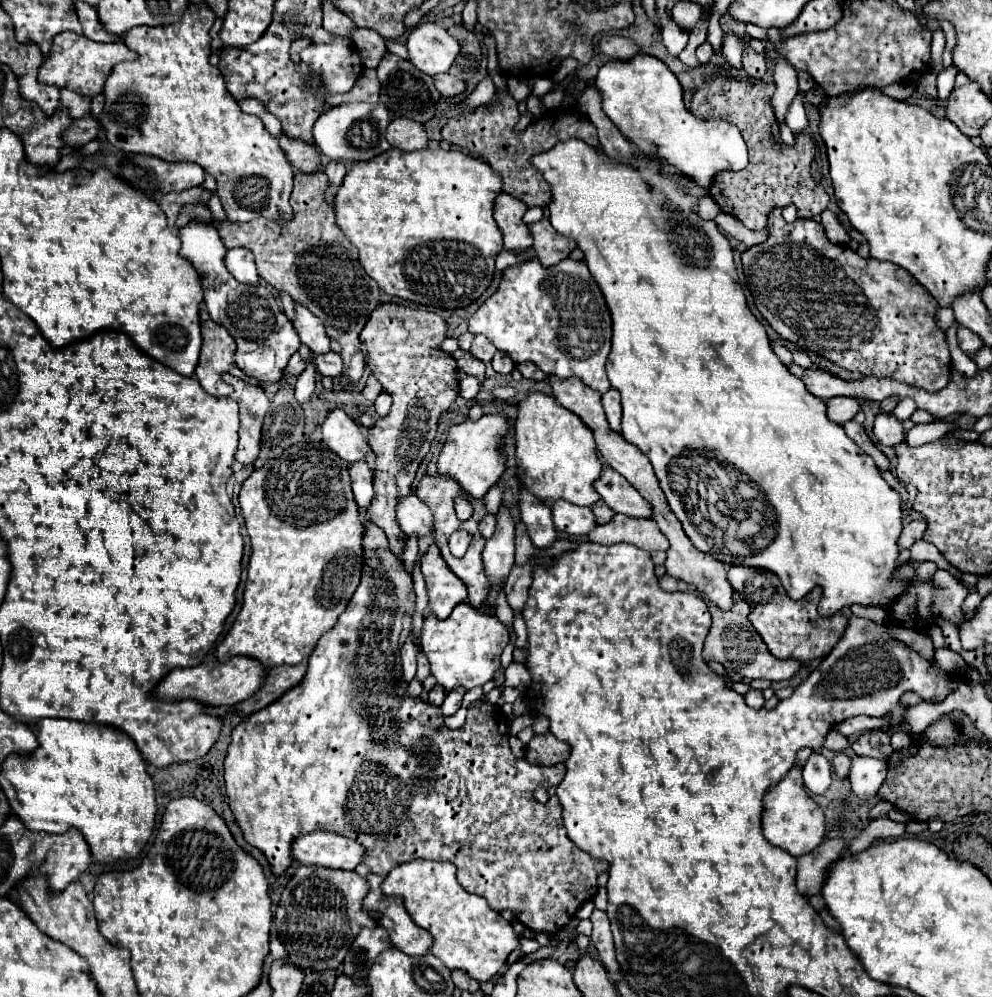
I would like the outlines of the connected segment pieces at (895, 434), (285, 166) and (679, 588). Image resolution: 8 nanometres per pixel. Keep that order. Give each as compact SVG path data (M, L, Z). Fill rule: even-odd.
M878 414L874 422L874 436L882 446L896 446L900 444L906 434L902 424L892 414Z
M190 8L182 14L182 18L176 22L176 24L170 24L170 26L136 26L134 30L128 30L124 34L124 42L130 50L136 50L138 52L138 60L132 62L132 64L118 64L110 78L106 80L106 86L104 86L104 96L106 96L106 106L104 106L104 114L100 116L100 122L102 122L102 128L106 130L106 136L110 140L110 144L114 144L118 150L122 152L128 152L128 154L150 154L150 156L158 156L162 160L168 160L168 162L196 162L200 164L208 174L212 174L216 178L216 192L222 200L222 206L226 210L226 216L232 220L232 222L248 222L248 220L254 220L258 216L264 216L264 218L290 218L292 210L290 210L290 192L292 192L292 178L294 178L294 170L284 154L284 150L280 148L278 140L264 128L262 120L258 120L256 116L250 116L250 114L244 114L240 110L240 104L232 98L232 94L226 90L226 84L224 84L224 78L220 74L218 68L214 68L208 60L210 60L210 28L214 24L216 16L212 14L212 22L208 20L208 14L200 14L198 16L198 10ZM252 176L260 176L260 184L250 184L248 178Z
M664 574L664 576L660 578L660 588L666 590L666 592L688 592L688 590L694 590L692 586L686 586L686 582L676 580L676 578L670 576L670 574Z

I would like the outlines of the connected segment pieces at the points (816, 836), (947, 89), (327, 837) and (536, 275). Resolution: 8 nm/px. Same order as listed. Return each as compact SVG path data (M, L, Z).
M794 764L790 772L770 790L764 794L764 814L762 814L762 830L764 838L790 852L794 858L808 854L818 846L826 834L826 822L824 822L824 810L806 794L804 780L802 780L802 768Z
M952 66L952 68L944 68L940 74L938 74L938 102L944 102L948 100L952 88L954 88L954 76L958 74L958 70Z
M332 832L300 834L292 842L294 862L306 866L354 870L360 864L362 854L364 848L358 842Z
M538 258L514 264L502 272L498 290L472 314L468 320L468 330L472 334L484 334L500 352L508 354L514 364L534 362L546 374L556 374L558 378L580 378L592 390L604 394L610 388L606 378L606 358L610 352L612 320L604 304L598 284L592 280L584 262L564 258L556 266L544 268Z

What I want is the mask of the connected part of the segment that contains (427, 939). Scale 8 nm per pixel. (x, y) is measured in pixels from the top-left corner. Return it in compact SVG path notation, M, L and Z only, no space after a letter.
M368 874L366 882L370 886L370 892L366 894L362 908L366 912L378 914L378 924L388 930L390 940L396 948L410 956L426 954L432 942L432 934L416 926L416 922L410 918L406 908L402 906L400 898L386 898L380 890L382 878L376 874Z

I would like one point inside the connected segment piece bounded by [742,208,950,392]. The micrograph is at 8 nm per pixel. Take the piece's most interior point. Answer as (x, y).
(872, 317)

